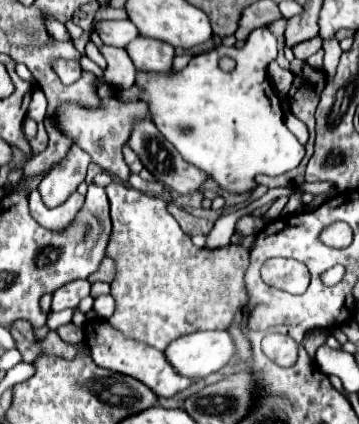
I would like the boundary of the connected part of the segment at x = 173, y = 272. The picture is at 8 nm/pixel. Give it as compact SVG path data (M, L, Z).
M121 182L107 186L111 204L113 230L107 244L107 258L115 260L117 274L111 282L111 296L115 298L115 312L109 318L113 328L125 332L133 340L141 340L157 350L163 350L169 340L199 330L225 330L235 312L245 306L243 274L249 266L249 250L243 246L221 248L197 248L191 238L179 228L177 220L167 212L163 200L145 196Z

